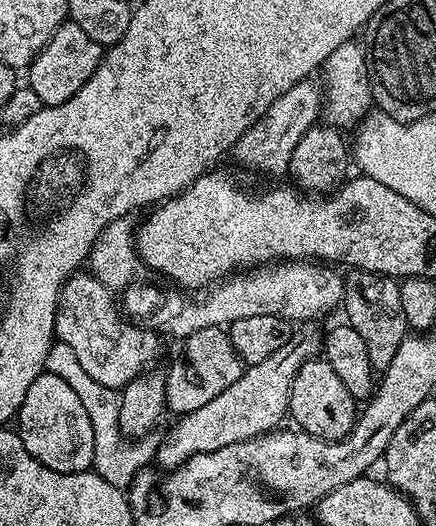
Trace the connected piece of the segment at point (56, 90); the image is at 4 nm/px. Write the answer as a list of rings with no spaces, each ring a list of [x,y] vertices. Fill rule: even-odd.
[[[67,20],[62,23],[61,28],[52,36],[52,40],[48,40],[45,48],[30,63],[28,84],[32,92],[40,96],[43,106],[64,104],[72,100],[72,96],[76,96],[80,88],[84,88],[92,72],[96,72],[103,53],[104,47],[96,44],[96,40],[92,40],[92,36],[88,36],[84,28],[80,28],[80,24]]]

